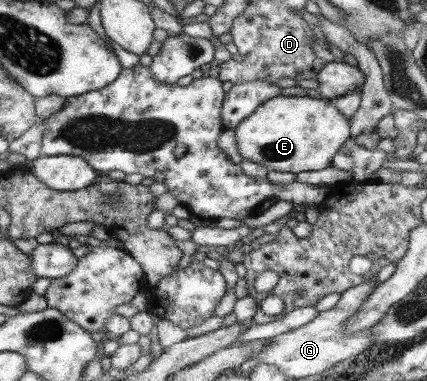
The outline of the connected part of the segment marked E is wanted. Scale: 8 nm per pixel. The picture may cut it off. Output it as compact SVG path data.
M278 95L239 122L234 131L242 160L258 162L268 170L298 174L330 166L340 146L350 138L350 120L328 99Z

